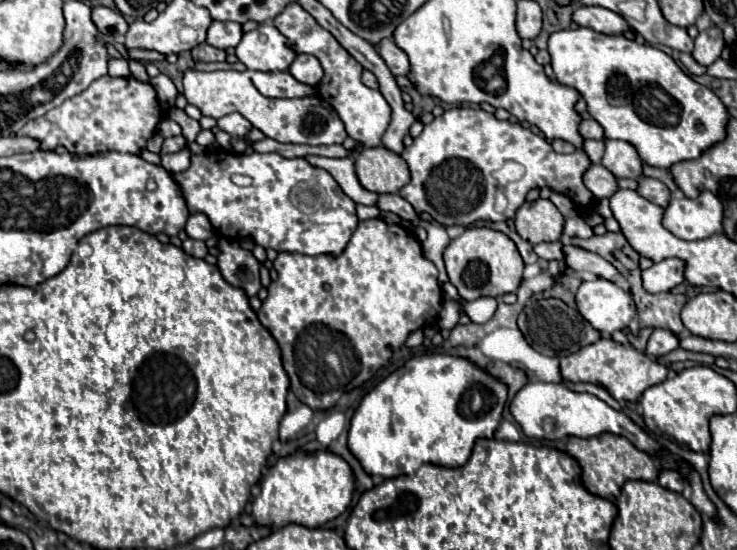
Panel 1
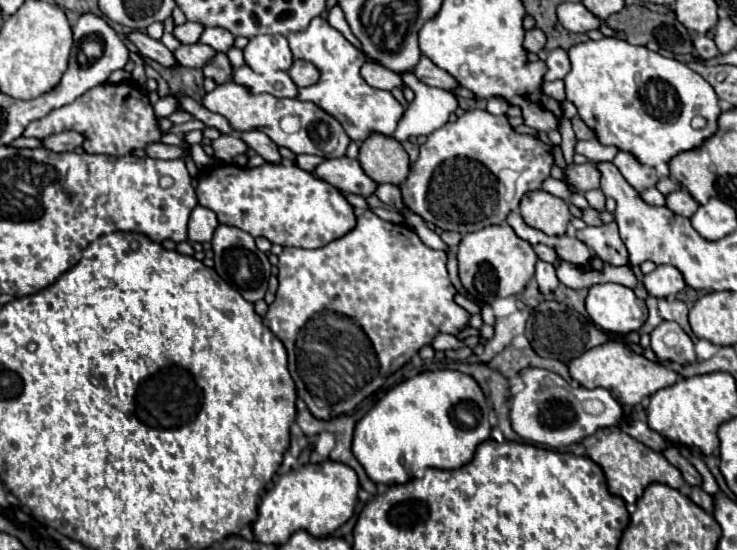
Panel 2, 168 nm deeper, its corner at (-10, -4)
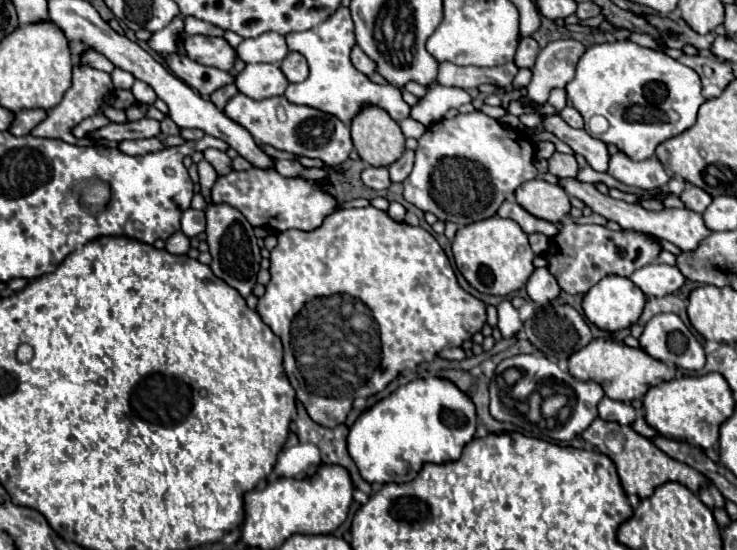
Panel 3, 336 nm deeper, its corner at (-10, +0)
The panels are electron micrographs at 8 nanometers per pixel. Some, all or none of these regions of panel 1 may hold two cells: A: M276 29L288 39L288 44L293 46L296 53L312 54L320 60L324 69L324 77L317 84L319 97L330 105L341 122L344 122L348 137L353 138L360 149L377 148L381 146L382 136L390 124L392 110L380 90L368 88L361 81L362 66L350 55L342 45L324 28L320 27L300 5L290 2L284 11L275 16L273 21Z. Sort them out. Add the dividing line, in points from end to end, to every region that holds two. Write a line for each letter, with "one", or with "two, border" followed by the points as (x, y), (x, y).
A: one

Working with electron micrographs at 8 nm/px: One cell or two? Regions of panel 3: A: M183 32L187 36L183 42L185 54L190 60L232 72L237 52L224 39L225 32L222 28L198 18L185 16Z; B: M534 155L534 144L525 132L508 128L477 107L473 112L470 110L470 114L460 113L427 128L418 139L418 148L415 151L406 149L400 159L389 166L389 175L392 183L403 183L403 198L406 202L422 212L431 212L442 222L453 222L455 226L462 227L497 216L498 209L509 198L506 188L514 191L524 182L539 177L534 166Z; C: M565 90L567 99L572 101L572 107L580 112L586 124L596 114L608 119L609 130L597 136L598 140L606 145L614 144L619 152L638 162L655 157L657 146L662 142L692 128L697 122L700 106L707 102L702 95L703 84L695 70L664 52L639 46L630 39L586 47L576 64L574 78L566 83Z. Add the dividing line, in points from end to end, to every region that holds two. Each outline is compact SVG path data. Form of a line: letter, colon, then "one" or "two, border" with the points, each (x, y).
A: two, border (187, 36), (203, 34), (223, 37)
B: two, border (415, 151), (412, 169), (403, 182)
C: one

